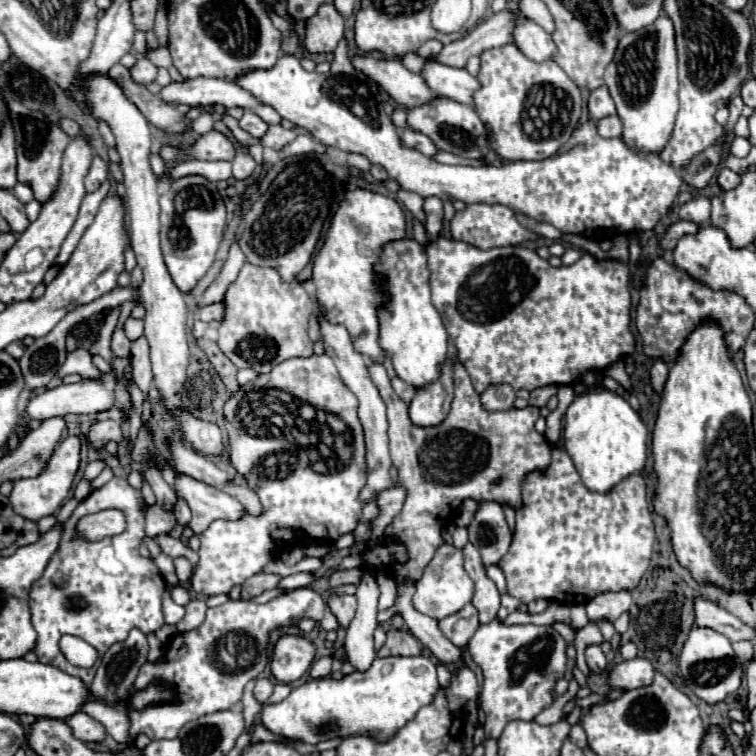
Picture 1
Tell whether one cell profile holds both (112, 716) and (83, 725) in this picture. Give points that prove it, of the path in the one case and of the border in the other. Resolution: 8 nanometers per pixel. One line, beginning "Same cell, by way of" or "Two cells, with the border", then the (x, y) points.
Two cells, with the border (81, 710), (84, 713), (87, 713), (90, 717), (96, 719), (96, 721), (100, 721), (100, 723), (104, 725), (107, 731), (108, 739)

